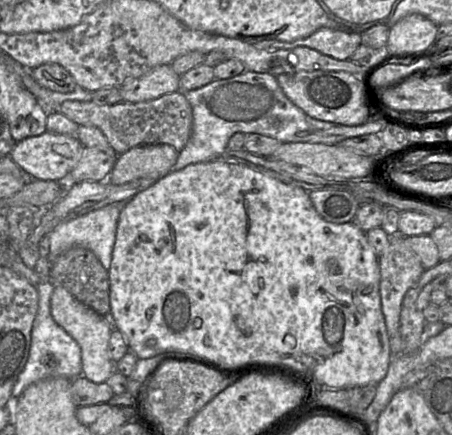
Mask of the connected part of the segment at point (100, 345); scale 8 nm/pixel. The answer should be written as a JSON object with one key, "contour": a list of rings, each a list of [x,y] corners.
{"contour":[[[55,285],[51,295],[51,314],[57,324],[80,345],[82,375],[95,383],[106,382],[116,370],[116,363],[113,362],[109,354],[109,339],[112,332],[104,315],[98,314],[92,308],[77,300],[60,285]]]}

